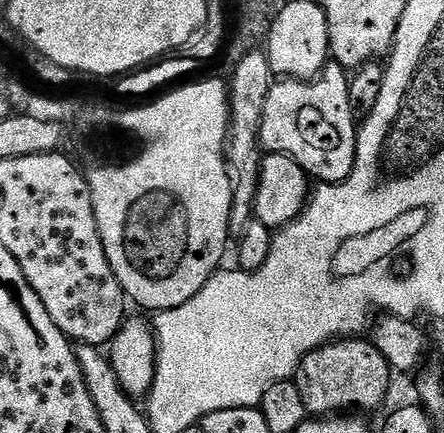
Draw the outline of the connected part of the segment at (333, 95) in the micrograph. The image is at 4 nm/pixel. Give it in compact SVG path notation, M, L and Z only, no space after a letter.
M326 63L320 76L311 80L278 79L269 88L267 106L263 106L260 147L269 154L284 154L304 170L306 176L322 184L338 184L346 180L357 157L358 121L353 115L349 97L349 76L342 64Z

